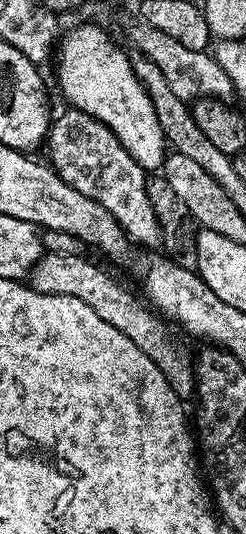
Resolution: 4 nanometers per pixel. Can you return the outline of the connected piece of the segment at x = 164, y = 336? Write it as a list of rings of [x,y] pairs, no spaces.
[[[45,252],[38,264],[34,264],[30,285],[32,289],[43,294],[74,296],[74,300],[90,304],[90,308],[94,308],[94,312],[98,312],[98,316],[102,316],[106,324],[114,324],[118,332],[134,340],[134,344],[138,344],[138,348],[142,348],[142,352],[146,352],[146,356],[154,360],[154,364],[160,369],[162,376],[166,376],[170,388],[174,388],[179,398],[191,399],[196,388],[196,371],[190,354],[188,358],[187,352],[180,350],[179,344],[168,335],[169,327],[139,297],[136,299],[130,291],[124,289],[122,283],[111,278],[98,263],[91,262],[89,258],[85,255],[66,256]]]

